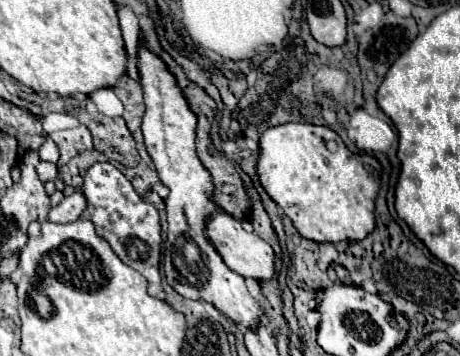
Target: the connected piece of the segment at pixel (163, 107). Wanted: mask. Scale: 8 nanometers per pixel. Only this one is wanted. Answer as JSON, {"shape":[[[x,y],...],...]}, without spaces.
{"shape":[[[139,47],[137,67],[147,107],[141,125],[145,147],[157,167],[161,183],[169,189],[169,195],[165,199],[169,233],[167,243],[163,243],[165,277],[179,295],[187,299],[201,299],[213,303],[237,325],[257,331],[259,323],[265,317],[263,305],[249,293],[245,279],[223,263],[221,255],[215,251],[205,233],[207,217],[211,217],[219,205],[213,201],[215,195],[213,177],[199,161],[195,151],[197,115],[191,111],[181,87],[177,85],[175,75],[167,69],[161,57],[151,53],[147,47]]]}

